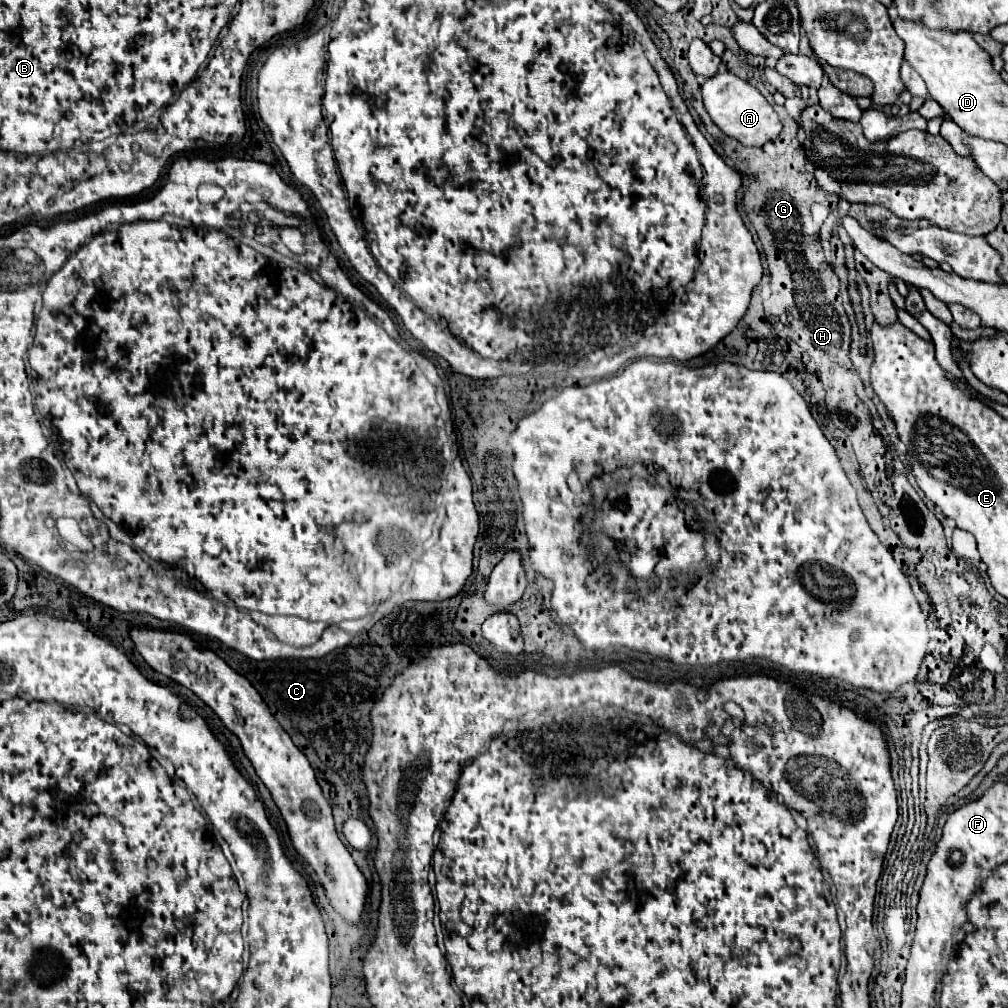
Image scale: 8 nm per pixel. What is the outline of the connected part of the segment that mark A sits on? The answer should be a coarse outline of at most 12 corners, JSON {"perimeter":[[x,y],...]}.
{"perimeter":[[721,70],[701,86],[711,120],[763,148],[781,120],[749,82]]}

